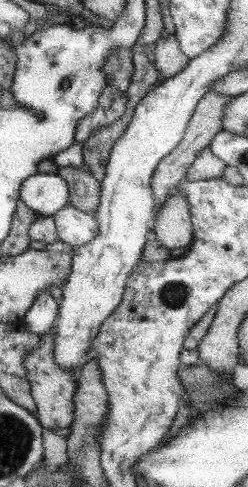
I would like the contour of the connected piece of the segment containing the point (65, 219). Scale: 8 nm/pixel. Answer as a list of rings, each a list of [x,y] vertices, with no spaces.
[[[71,205],[61,208],[52,216],[52,234],[61,241],[77,248],[91,241],[98,234],[98,225],[91,213],[83,213]]]

